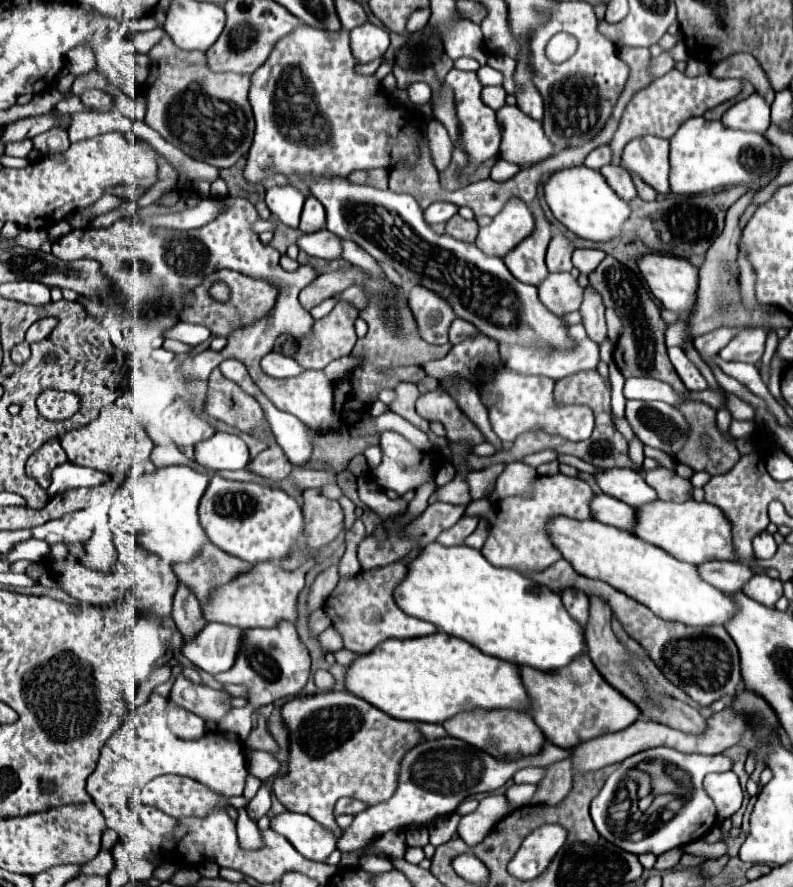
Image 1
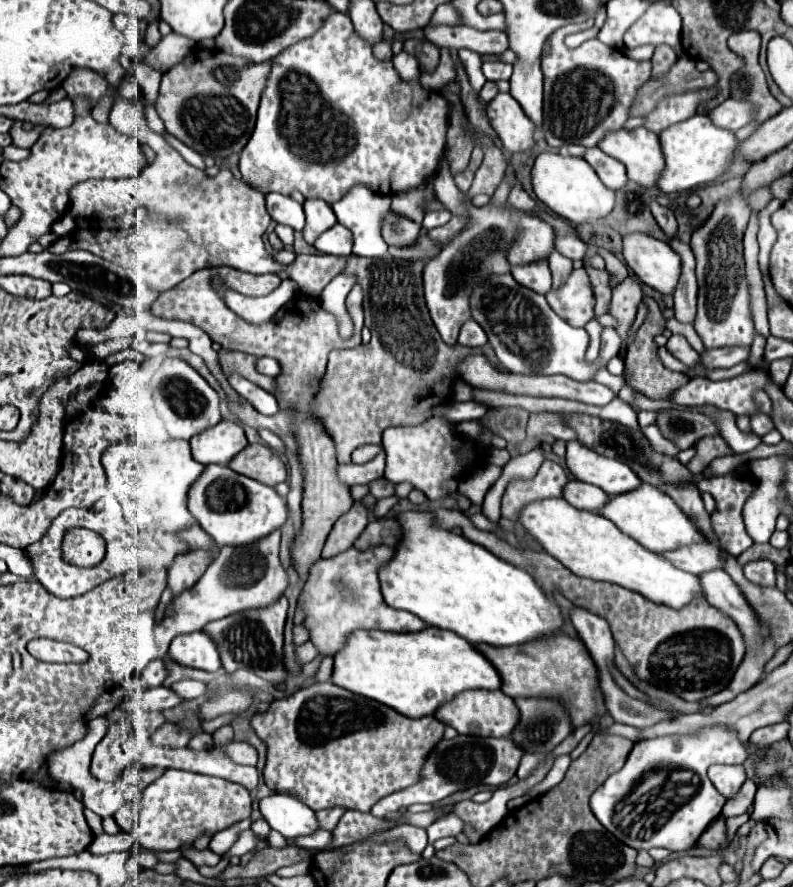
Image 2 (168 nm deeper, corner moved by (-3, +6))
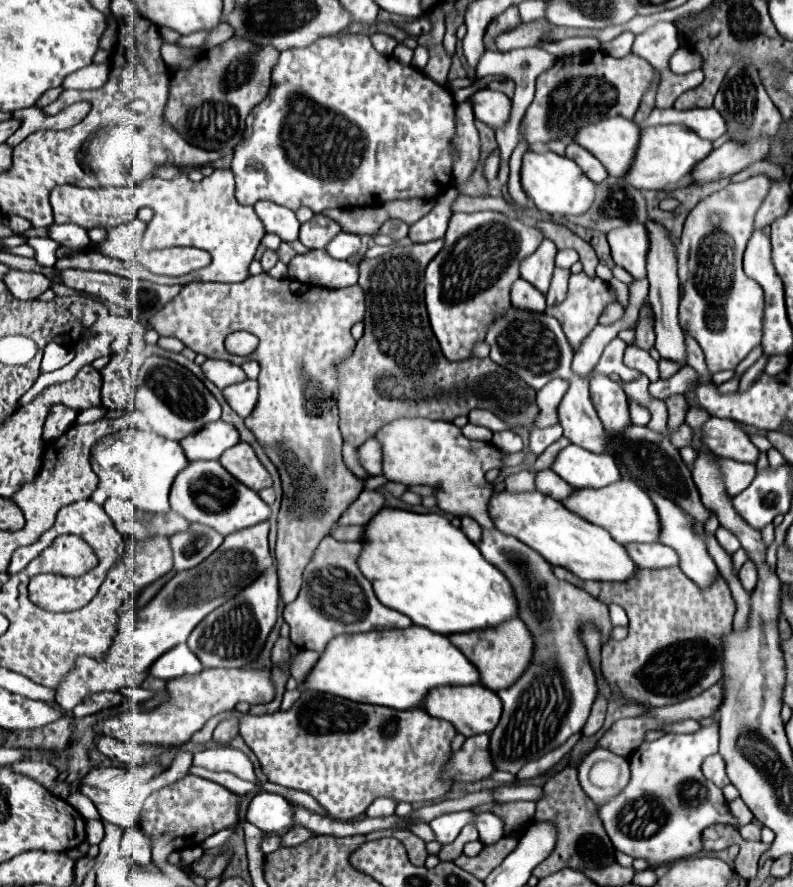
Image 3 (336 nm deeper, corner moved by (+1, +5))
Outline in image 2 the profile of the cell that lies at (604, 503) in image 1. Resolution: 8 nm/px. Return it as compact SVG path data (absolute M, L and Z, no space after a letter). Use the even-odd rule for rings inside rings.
M570 481L564 487L564 499L578 507L578 509L586 509L592 513L600 513L600 509L612 499L606 491L598 489L596 485L588 485L582 481Z

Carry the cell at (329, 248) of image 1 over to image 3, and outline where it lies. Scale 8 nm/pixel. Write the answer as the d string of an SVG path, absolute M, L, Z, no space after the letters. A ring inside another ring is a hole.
M340 232L328 246L326 250L330 252L330 256L338 258L338 260L348 260L350 256L358 254L358 250L362 248L362 238L358 234L350 234L350 232Z

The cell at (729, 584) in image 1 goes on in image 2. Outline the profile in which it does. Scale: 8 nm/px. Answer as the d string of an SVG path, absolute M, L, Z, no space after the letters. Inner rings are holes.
M712 543L680 547L676 551L664 553L664 557L668 557L674 563L674 567L678 567L686 573L698 575L698 577L708 571L714 571L714 569L724 569L724 563L726 563L720 547L712 545Z

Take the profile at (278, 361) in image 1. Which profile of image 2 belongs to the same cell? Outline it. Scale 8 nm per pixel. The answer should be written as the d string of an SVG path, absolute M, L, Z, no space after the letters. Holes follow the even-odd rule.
M260 357L258 361L258 371L264 375L280 375L280 363L272 357Z

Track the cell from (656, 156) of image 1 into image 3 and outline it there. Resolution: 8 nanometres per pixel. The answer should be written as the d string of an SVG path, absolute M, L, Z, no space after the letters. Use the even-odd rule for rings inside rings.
M622 116L600 120L596 124L588 124L588 126L580 128L580 132L576 132L576 136L572 136L572 142L580 144L582 148L588 148L592 152L592 156L596 156L604 164L606 172L610 176L618 176L618 178L622 178L628 172L636 146L638 146L638 140L640 140L640 128L632 120L624 120Z

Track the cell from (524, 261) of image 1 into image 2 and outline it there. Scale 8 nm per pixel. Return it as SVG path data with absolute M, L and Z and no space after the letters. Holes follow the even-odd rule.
M546 259L526 263L526 265L512 265L512 277L520 285L524 285L536 293L542 293L542 295L552 287L552 273L550 273Z

